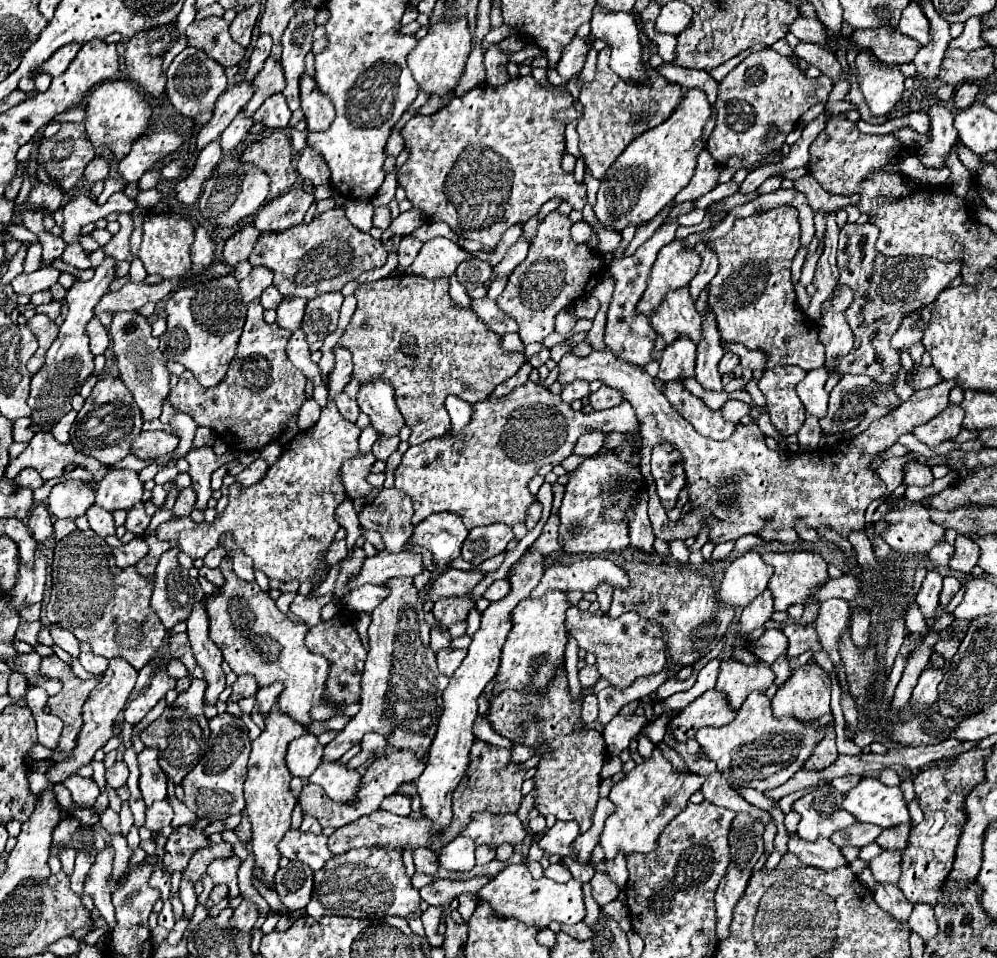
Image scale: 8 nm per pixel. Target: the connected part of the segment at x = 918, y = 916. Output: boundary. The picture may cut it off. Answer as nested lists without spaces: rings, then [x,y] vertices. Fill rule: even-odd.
[[[914,905],[908,925],[910,925],[910,931],[918,933],[924,941],[934,939],[938,935],[938,921],[936,921],[934,909],[930,905]]]

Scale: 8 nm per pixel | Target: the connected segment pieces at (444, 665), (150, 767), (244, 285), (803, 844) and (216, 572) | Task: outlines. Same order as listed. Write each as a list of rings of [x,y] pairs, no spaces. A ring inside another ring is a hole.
[[[442,649],[436,657],[438,657],[440,673],[446,677],[452,677],[454,669],[458,669],[458,665],[464,661],[466,649]]]
[[[142,749],[138,755],[140,763],[140,791],[146,807],[150,807],[154,801],[166,799],[166,787],[168,777],[162,773],[158,765],[158,749]]]
[[[254,267],[246,279],[240,281],[242,303],[248,305],[250,301],[258,299],[266,287],[272,285],[272,273],[266,267]]]
[[[820,837],[814,843],[808,843],[804,839],[790,839],[788,851],[794,853],[804,865],[810,865],[822,871],[832,871],[846,865],[846,857],[842,855],[840,847],[826,837]]]
[[[203,566],[199,569],[199,575],[205,577],[207,580],[212,582],[216,587],[221,587],[225,583],[224,576],[219,568],[210,569]]]

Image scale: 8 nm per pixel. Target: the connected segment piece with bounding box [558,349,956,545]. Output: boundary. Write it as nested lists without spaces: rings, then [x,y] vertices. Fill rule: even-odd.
[[[610,349],[594,351],[586,359],[566,353],[558,363],[558,383],[568,385],[574,379],[602,379],[604,385],[614,387],[624,393],[626,401],[634,407],[640,421],[642,449],[640,467],[648,481],[648,515],[652,521],[652,531],[658,539],[674,541],[696,537],[702,529],[710,529],[708,541],[718,545],[726,541],[736,541],[742,535],[760,535],[764,525],[774,525],[774,529],[794,527],[798,521],[806,519],[806,525],[818,529],[826,525],[840,537],[848,539],[852,531],[864,531],[864,511],[874,501],[886,495],[886,483],[872,469],[872,461],[878,459],[886,449],[898,443],[900,435],[912,433],[914,427],[932,421],[938,413],[948,407],[948,393],[956,387],[954,381],[942,381],[934,387],[916,391],[906,403],[890,411],[888,415],[870,423],[870,427],[852,437],[842,439],[832,447],[818,447],[816,451],[786,451],[770,449],[764,443],[764,433],[752,421],[748,425],[738,423],[732,437],[724,441],[714,441],[702,437],[694,427],[668,403],[664,393],[654,387],[654,379],[646,369],[624,363],[614,357]],[[670,443],[674,445],[684,463],[686,471],[686,491],[690,497],[690,511],[678,519],[670,521],[666,509],[656,495],[654,477],[650,473],[650,453],[654,445]]]

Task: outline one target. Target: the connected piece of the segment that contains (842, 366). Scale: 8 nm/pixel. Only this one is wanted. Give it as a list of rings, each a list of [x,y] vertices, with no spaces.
[[[846,223],[840,229],[840,241],[838,241],[838,285],[846,285],[854,293],[854,301],[850,303],[850,309],[846,309],[846,321],[850,329],[854,331],[854,349],[836,365],[836,371],[840,375],[844,373],[862,373],[872,377],[876,383],[880,383],[880,389],[876,393],[878,405],[890,405],[896,403],[894,389],[886,389],[890,385],[892,375],[900,369],[900,353],[890,347],[890,337],[898,329],[902,317],[910,315],[914,309],[932,303],[942,289],[950,285],[952,279],[960,275],[962,263],[960,261],[950,261],[950,263],[940,263],[938,259],[923,257],[884,257],[882,253],[876,251],[876,239],[878,239],[878,227],[874,225],[858,225],[858,223]]]

